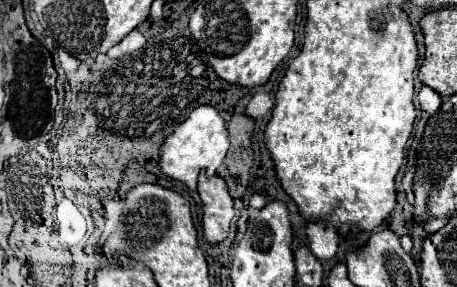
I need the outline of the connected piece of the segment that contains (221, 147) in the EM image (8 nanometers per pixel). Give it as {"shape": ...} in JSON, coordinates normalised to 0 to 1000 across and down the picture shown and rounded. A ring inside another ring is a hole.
{"shape":[[[440,366],[418,401],[383,443],[383,456],[361,477],[352,526],[348,526],[348,589],[370,624],[396,631],[414,652],[414,666],[431,666],[431,617],[449,589],[449,610],[470,610],[470,589],[488,568],[501,519],[497,443],[492,422],[479,408],[470,373]]]}

